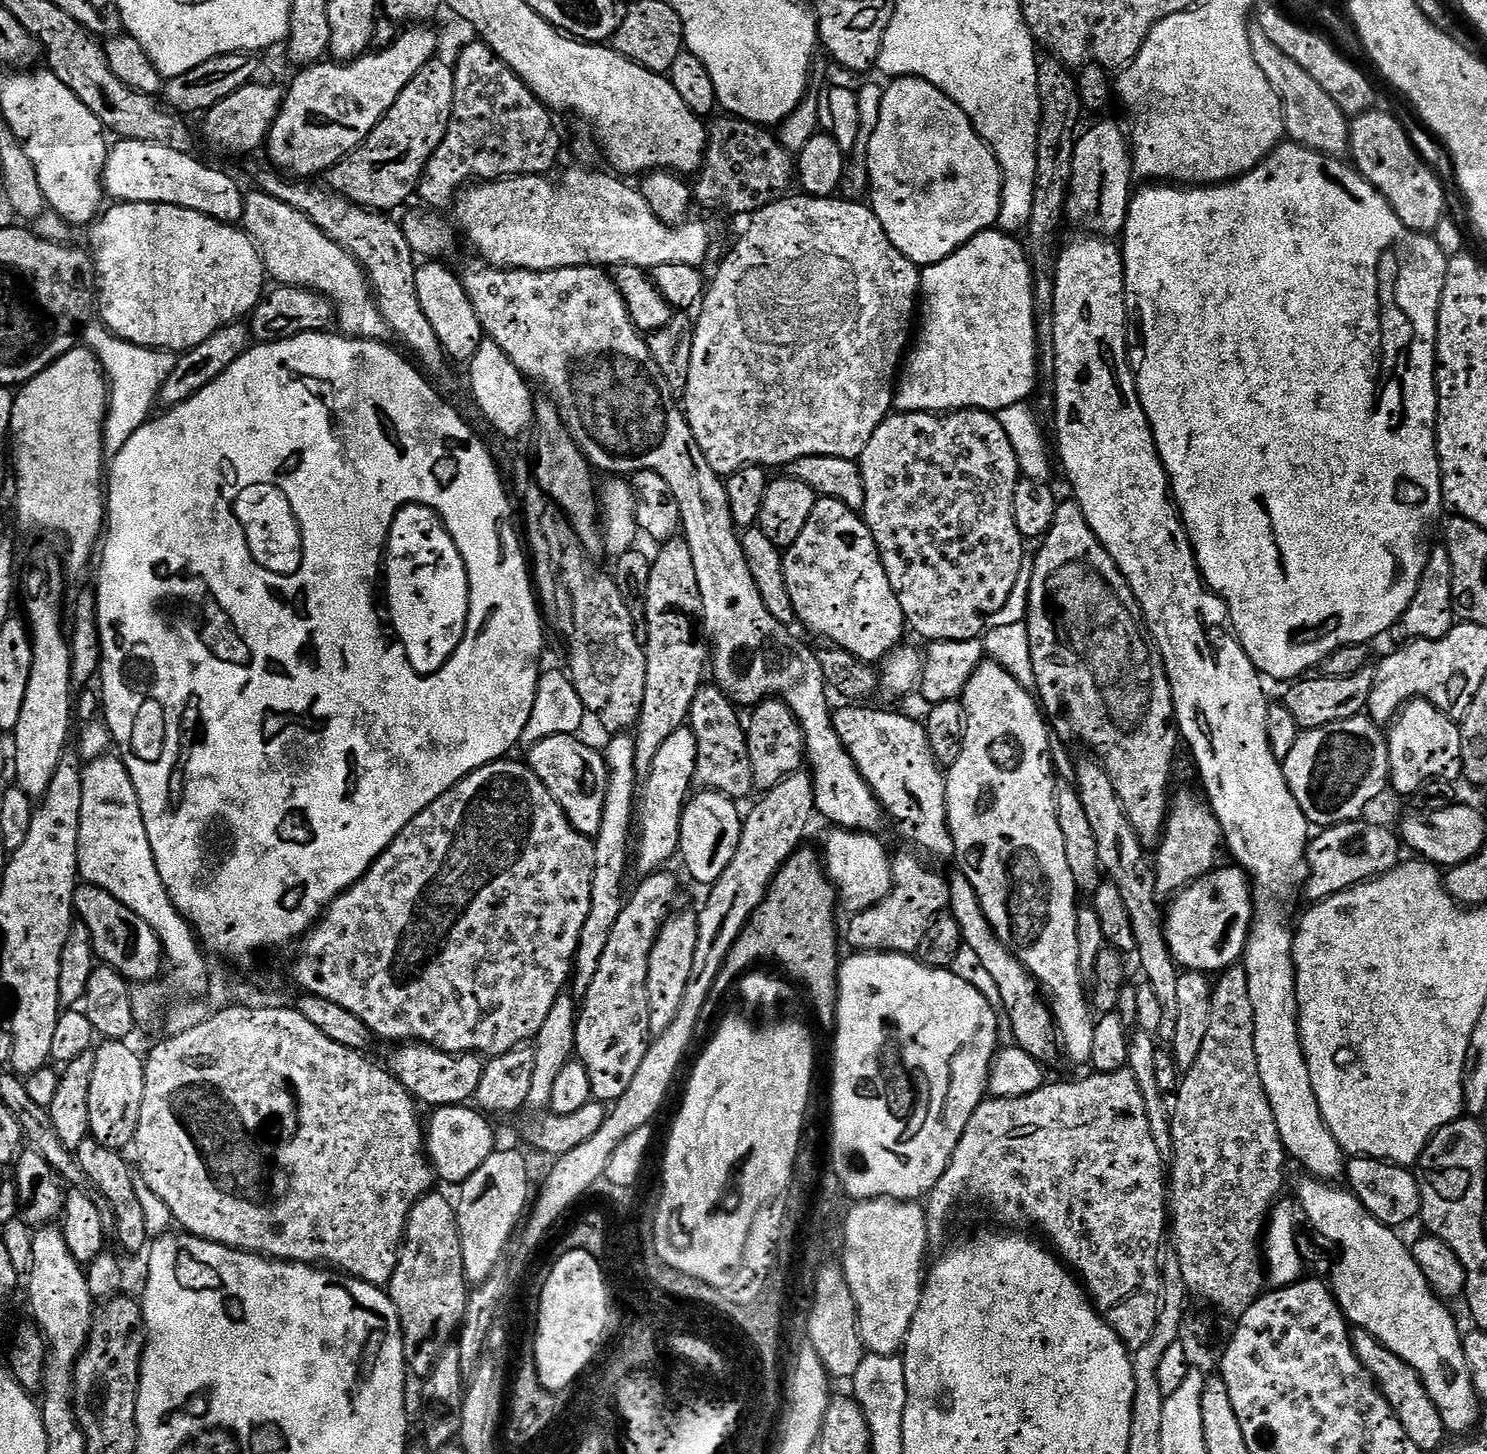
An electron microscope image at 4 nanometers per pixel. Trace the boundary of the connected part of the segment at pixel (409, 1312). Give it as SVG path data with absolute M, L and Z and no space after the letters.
M429 1192L410 1210L398 1266L386 1286L388 1297L398 1310L404 1335L404 1367L417 1378L428 1376L441 1354L453 1343L464 1323L470 1295L470 1285L464 1278L456 1210L453 1201L438 1192Z

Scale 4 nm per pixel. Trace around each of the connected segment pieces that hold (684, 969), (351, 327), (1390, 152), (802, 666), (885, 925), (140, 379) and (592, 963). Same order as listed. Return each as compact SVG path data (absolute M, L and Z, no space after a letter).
M673 911L654 942L654 950L650 950L650 966L646 970L646 998L650 1010L648 1031L653 1037L663 1034L670 1022L674 1022L674 1016L682 1006L682 994L686 994L686 982L690 982L690 970L694 966L699 921L695 911Z
M259 190L249 191L244 198L243 231L256 244L264 262L264 271L269 277L276 279L275 283L289 288L309 288L322 294L336 307L336 324L345 336L357 340L387 341L390 336L386 318L382 318L380 307L372 295L372 285L368 283L368 275L364 267L338 242L334 242L304 212L294 210L294 206L286 206L286 202L278 202L270 194Z
M1376 111L1361 112L1351 121L1351 163L1380 191L1382 198L1390 202L1402 226L1411 232L1435 233L1439 224L1446 219L1444 188L1439 178L1428 169L1427 162L1416 153L1407 130L1390 113Z
M600 266L559 268L553 272L479 267L466 269L462 279L485 337L502 346L510 362L514 362L529 381L544 384L545 390L552 395L549 396L551 403L560 411L568 432L575 437L593 469L608 472L604 474L654 470L654 474L666 478L666 486L670 486L674 498L678 498L682 539L690 546L694 574L698 574L698 590L702 590L704 635L710 645L710 672L716 675L715 687L721 688L737 706L755 706L773 698L783 700L802 726L816 812L824 815L837 829L879 833L884 820L886 824L884 807L870 790L866 778L862 778L854 758L850 758L842 746L838 730L834 730L834 708L828 705L830 689L824 682L816 652L795 640L793 629L778 622L778 618L766 610L766 602L762 602L762 594L758 594L758 586L754 586L754 578L750 578L750 566L746 566L746 554L740 545L741 533L730 514L724 480L717 476L710 462L706 462L688 419L684 417L684 409L678 403L677 393L669 386L658 362L654 362L647 339L632 325L626 302L611 275Z
M896 856L892 861L892 889L882 902L878 902L870 910L857 912L851 917L846 932L846 944L852 947L853 953L858 952L903 952L919 953L922 938L926 938L926 930L930 930L930 922L948 908L948 880L936 876L932 868L927 868L916 856Z
M100 322L89 324L82 333L82 340L100 359L104 375L108 377L110 403L108 417L104 419L104 451L109 457L114 457L122 446L126 446L126 442L130 442L133 434L148 423L153 415L152 407L157 407L166 378L176 369L177 357L158 348L143 348L126 342L109 332Z
M616 734L611 737L608 748L603 749L608 762L608 786L606 802L602 812L602 826L594 837L594 886L590 886L590 914L586 914L586 923L582 925L582 934L578 938L578 950L574 975L570 980L570 992L573 997L583 998L598 974L602 954L606 951L606 942L610 942L610 933L618 923L618 914L622 914L626 899L624 878L630 872L630 844L628 838L634 834L634 817L638 812L638 781L634 770L636 738L632 734Z

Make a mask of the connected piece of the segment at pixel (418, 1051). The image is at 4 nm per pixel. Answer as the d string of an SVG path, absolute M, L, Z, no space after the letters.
M400 1042L389 1048L392 1049L386 1061L388 1072L421 1105L429 1104L429 1109L467 1105L476 1095L478 1082L482 1082L485 1061L475 1052L443 1052L419 1042Z

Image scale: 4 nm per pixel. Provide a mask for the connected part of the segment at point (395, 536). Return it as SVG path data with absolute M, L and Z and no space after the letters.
M408 504L400 508L391 524L385 548L384 583L388 588L388 620L396 638L407 652L411 668L420 675L441 669L460 645L469 614L469 580L465 563L447 525L433 508Z

